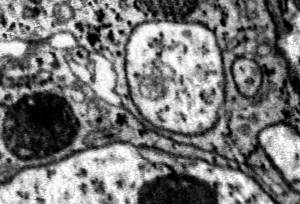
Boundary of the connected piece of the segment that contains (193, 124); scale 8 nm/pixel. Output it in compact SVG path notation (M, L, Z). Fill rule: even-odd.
M144 22L136 26L126 44L126 74L134 104L154 128L178 134L200 134L216 124L218 108L224 102L224 70L216 38L204 24Z

